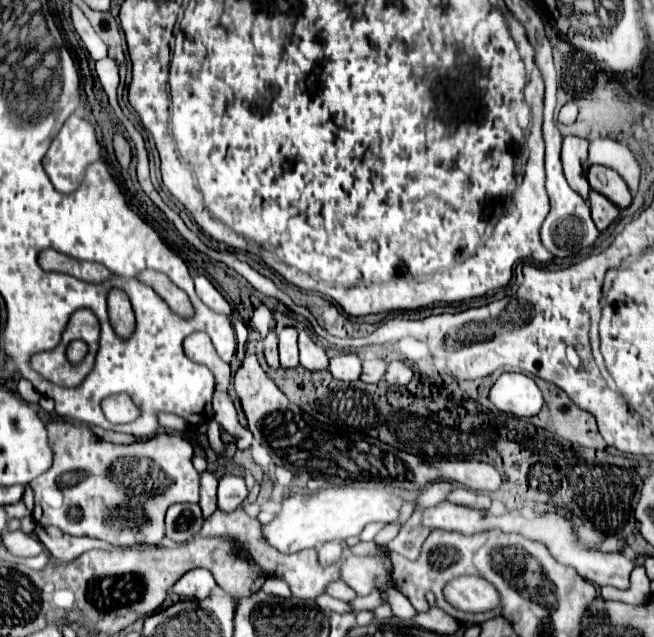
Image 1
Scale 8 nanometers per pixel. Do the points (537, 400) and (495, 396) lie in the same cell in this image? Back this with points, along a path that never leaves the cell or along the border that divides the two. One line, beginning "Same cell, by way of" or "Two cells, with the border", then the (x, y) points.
Same cell, by way of (516, 397)

